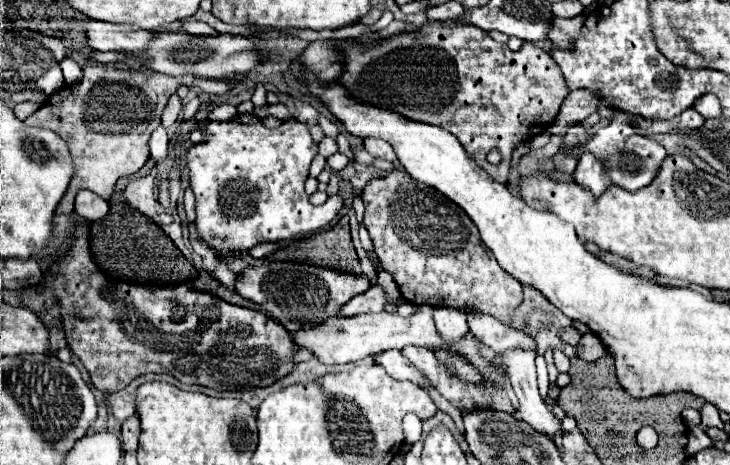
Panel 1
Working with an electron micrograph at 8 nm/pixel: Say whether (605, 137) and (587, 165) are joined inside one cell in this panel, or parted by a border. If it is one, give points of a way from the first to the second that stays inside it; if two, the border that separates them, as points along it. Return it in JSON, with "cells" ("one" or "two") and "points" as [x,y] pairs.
{"cells":"two","points":[[578,160],[582,157],[582,154],[593,154],[602,162],[608,178],[612,181],[612,185]]}

